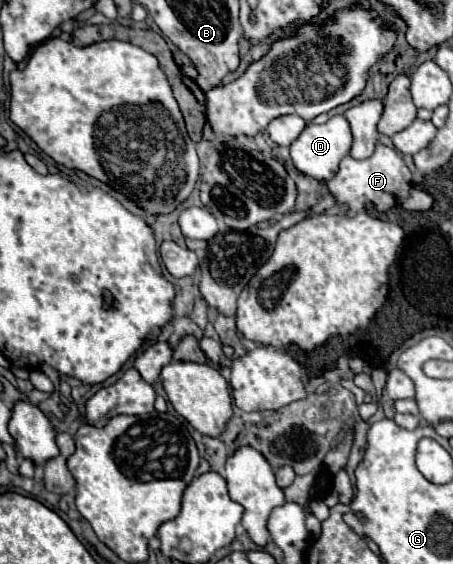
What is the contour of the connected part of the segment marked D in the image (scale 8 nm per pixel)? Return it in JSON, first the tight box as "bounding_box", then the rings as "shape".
{"bounding_box":[291,115,351,179],"shape":[[[333,115],[327,123],[309,123],[291,145],[291,159],[295,167],[313,179],[331,179],[339,171],[339,163],[351,151],[351,129],[343,115]]]}

